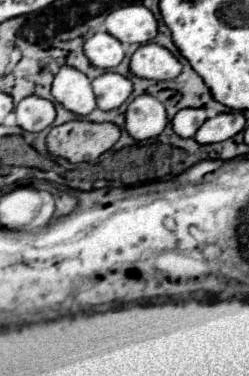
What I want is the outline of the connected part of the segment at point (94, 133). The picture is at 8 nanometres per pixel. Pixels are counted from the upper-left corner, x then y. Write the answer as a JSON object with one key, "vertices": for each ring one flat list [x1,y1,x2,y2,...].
{"vertices":[[70,121,60,127,52,127,46,137,46,145,54,157,82,163,98,159,118,141,118,137,120,129,114,123]]}

